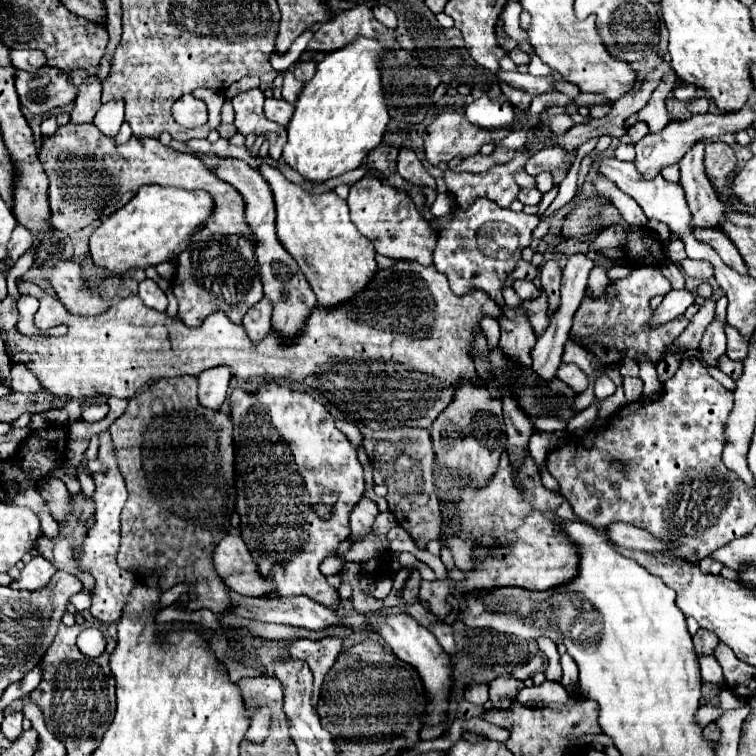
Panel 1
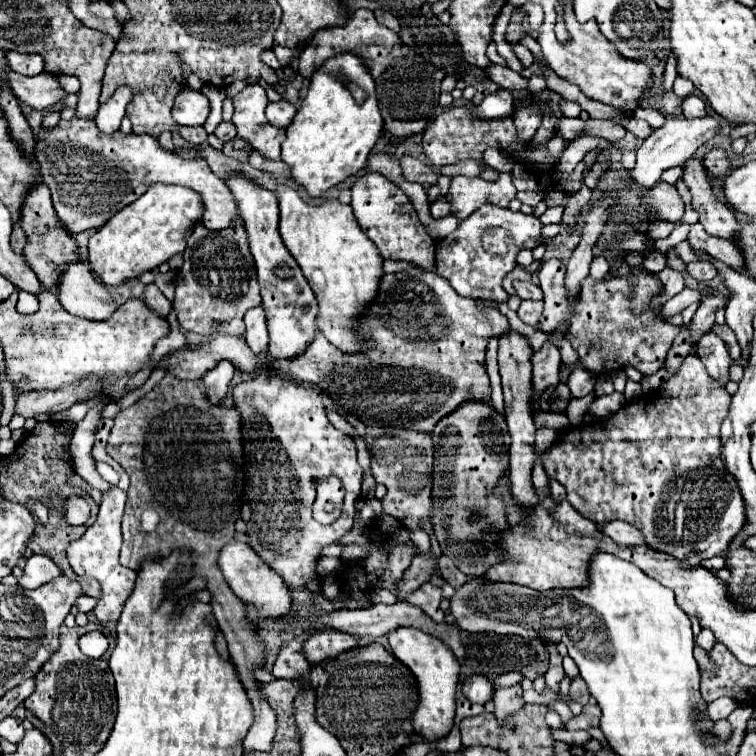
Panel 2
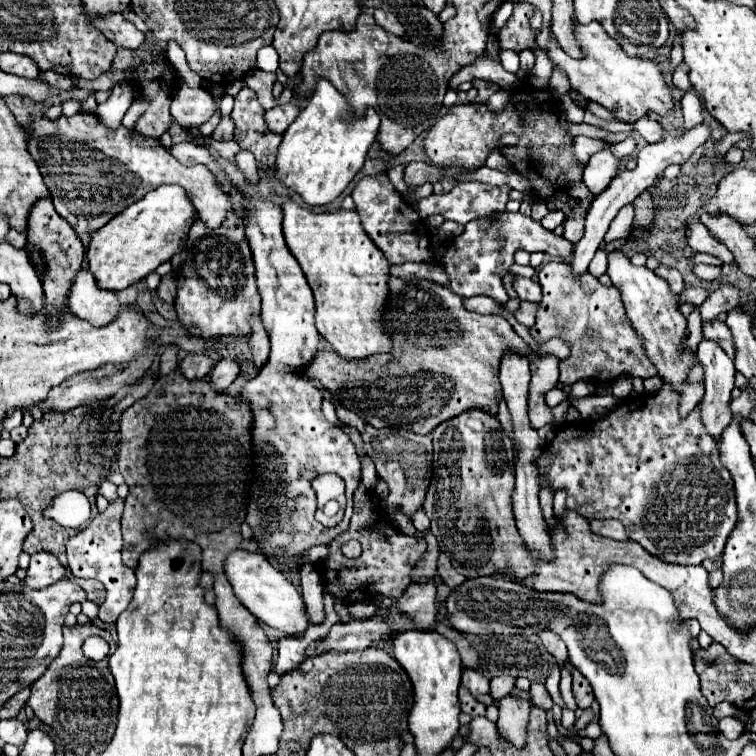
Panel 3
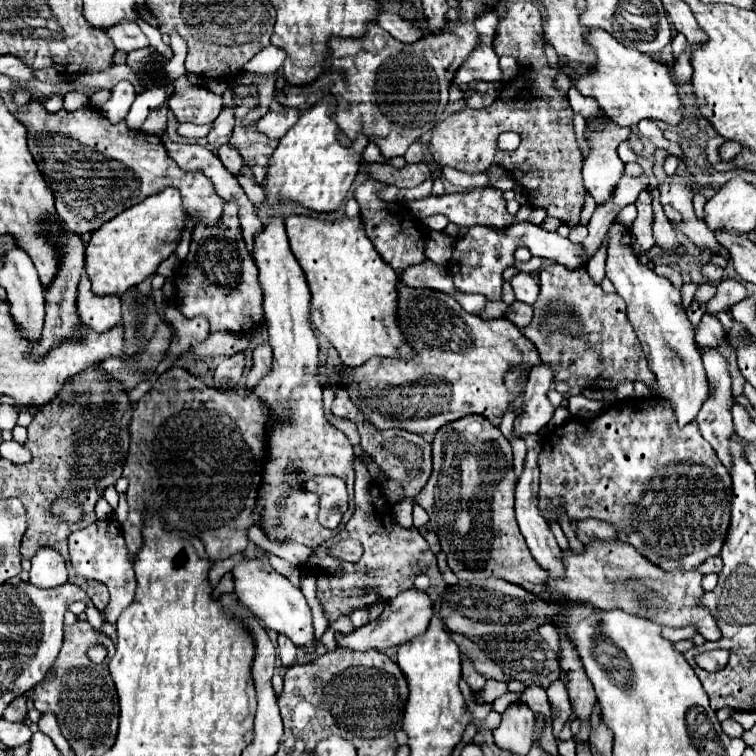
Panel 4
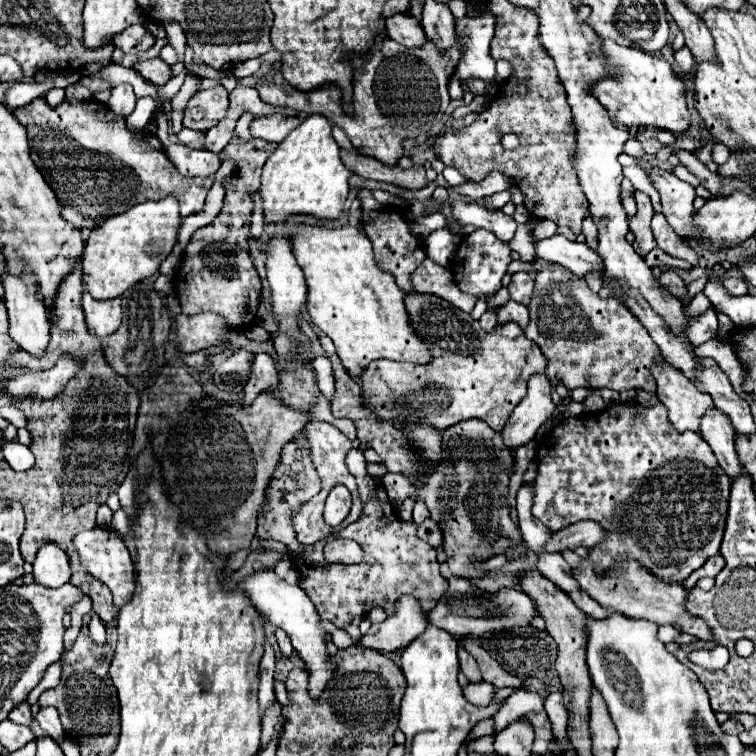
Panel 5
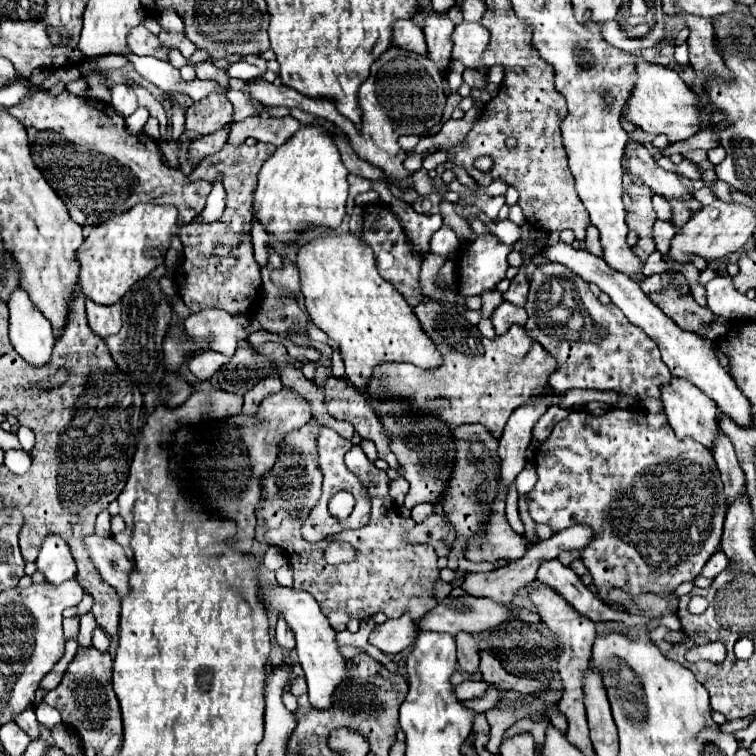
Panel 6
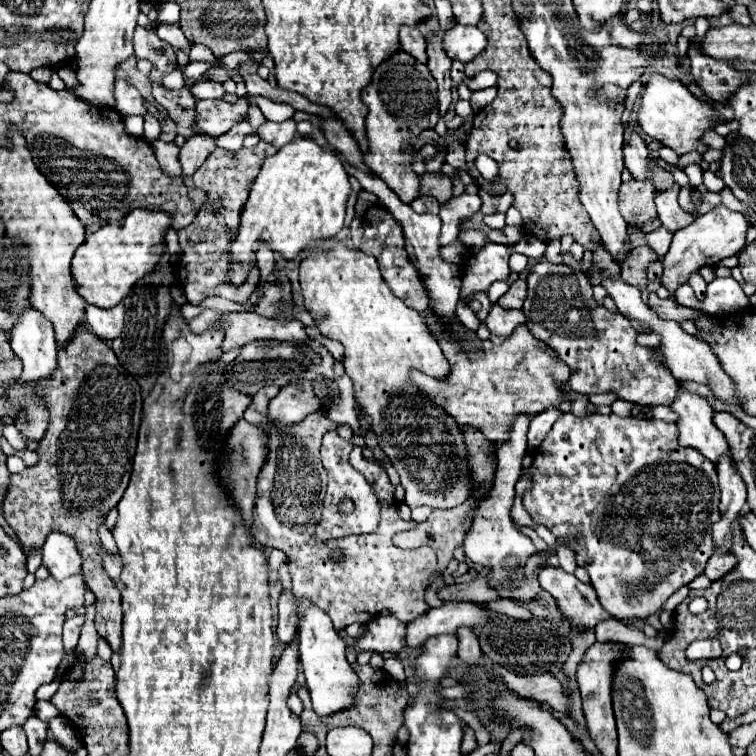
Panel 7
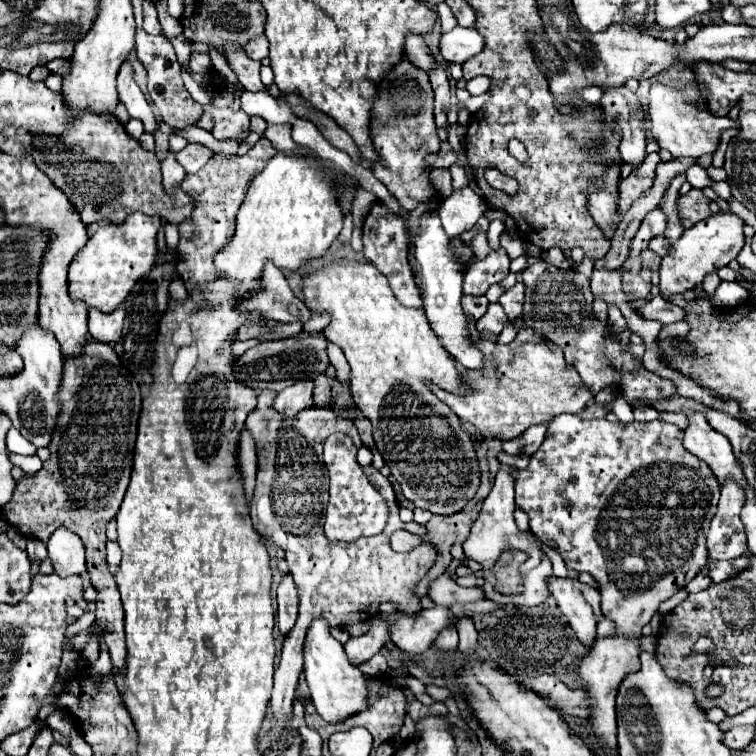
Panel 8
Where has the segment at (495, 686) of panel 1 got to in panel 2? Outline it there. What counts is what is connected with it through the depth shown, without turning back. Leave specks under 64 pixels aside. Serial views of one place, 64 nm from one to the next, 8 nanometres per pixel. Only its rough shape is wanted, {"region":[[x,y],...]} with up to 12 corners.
{"region":[[522,686],[494,688],[498,720],[524,706]]}

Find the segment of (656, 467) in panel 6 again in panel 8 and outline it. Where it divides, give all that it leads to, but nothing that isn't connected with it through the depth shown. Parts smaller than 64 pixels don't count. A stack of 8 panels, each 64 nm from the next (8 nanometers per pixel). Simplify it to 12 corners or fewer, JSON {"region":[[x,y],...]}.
{"region":[[556,416],[516,506],[598,582],[594,736],[642,626],[708,564],[720,488],[674,424]]}

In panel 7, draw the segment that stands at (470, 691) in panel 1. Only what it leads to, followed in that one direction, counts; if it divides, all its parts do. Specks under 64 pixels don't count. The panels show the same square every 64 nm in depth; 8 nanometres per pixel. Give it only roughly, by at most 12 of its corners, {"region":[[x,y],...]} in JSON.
{"region":[[460,628],[458,658],[476,664],[482,658],[478,638],[470,628]]}

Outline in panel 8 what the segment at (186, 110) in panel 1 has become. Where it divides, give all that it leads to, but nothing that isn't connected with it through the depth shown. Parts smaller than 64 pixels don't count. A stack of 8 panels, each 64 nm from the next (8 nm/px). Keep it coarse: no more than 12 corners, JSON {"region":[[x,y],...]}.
{"region":[[212,102],[202,106],[212,116],[212,136],[248,136],[250,116],[234,102],[216,108]]}

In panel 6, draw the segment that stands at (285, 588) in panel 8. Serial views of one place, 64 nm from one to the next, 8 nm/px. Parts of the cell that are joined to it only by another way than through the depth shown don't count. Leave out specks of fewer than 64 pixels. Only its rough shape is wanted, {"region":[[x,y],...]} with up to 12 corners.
{"region":[[284,620],[276,624],[276,642],[284,650],[294,648],[292,630]]}

